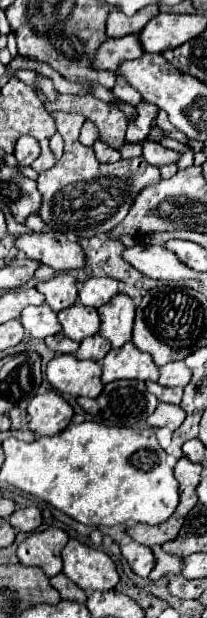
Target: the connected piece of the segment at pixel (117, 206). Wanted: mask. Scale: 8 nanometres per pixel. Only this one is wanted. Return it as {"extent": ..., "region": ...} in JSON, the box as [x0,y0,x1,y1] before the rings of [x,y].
{"extent":[36,112,160,238],"region":[[[50,112],[58,134],[64,138],[62,160],[56,162],[48,172],[42,172],[36,180],[42,194],[42,206],[38,216],[46,226],[60,234],[72,234],[76,238],[90,238],[96,234],[110,232],[128,214],[136,194],[152,184],[160,182],[160,172],[150,166],[142,156],[132,160],[118,160],[114,164],[100,164],[92,148],[80,144],[78,134],[85,122],[84,116],[72,112]]]}

